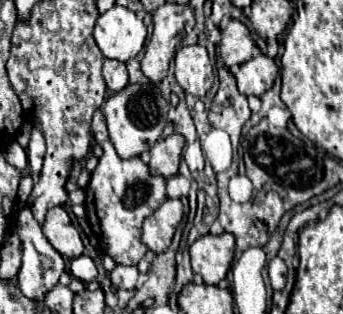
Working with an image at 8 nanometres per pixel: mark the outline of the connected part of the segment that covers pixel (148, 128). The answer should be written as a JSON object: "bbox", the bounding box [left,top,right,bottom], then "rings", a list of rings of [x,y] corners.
{"bbox":[103,84,169,160],"rings":[[[129,84],[121,92],[113,94],[105,102],[103,114],[107,120],[109,140],[115,146],[117,154],[123,160],[129,160],[147,152],[163,134],[163,128],[167,122],[167,110],[169,110],[169,104],[155,84],[133,84],[133,86]]]}

